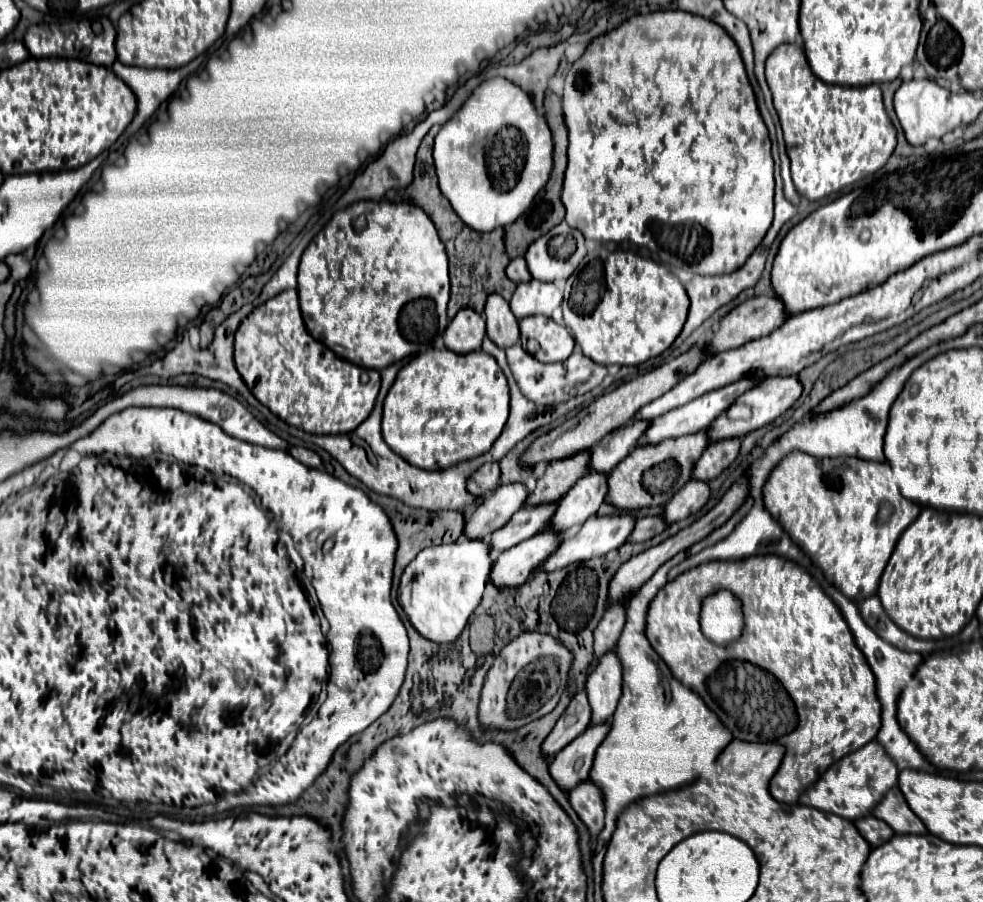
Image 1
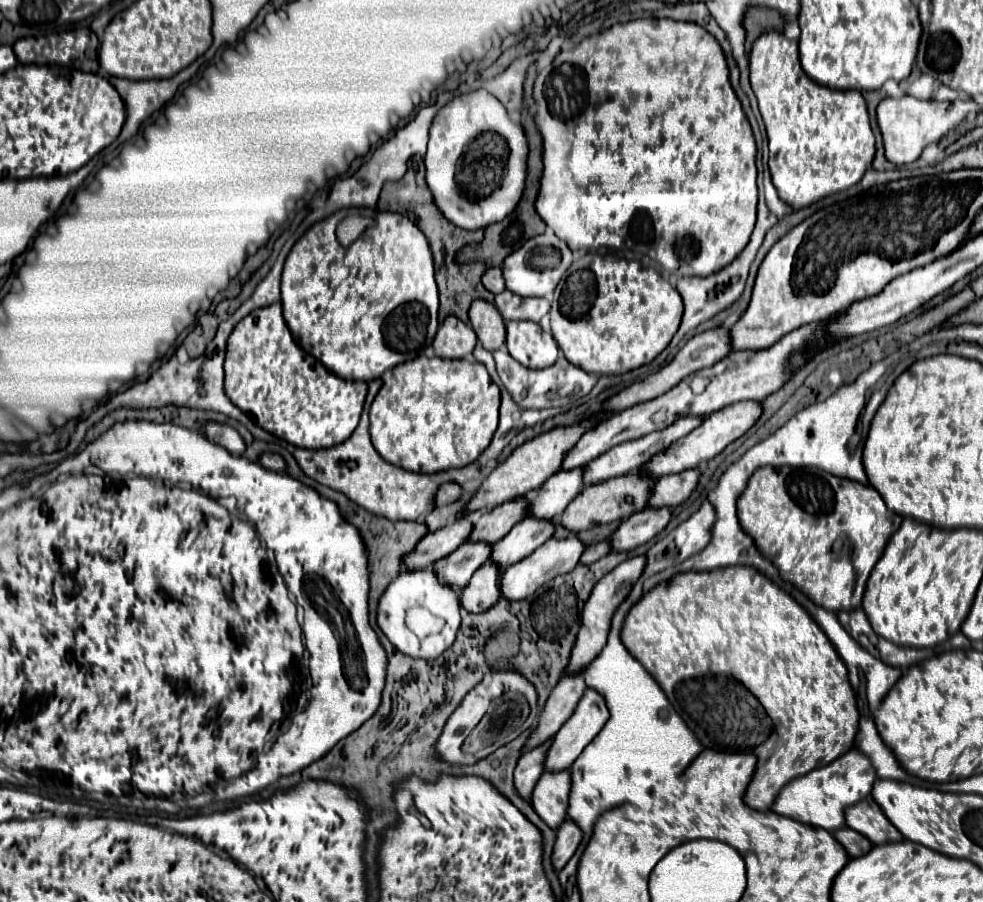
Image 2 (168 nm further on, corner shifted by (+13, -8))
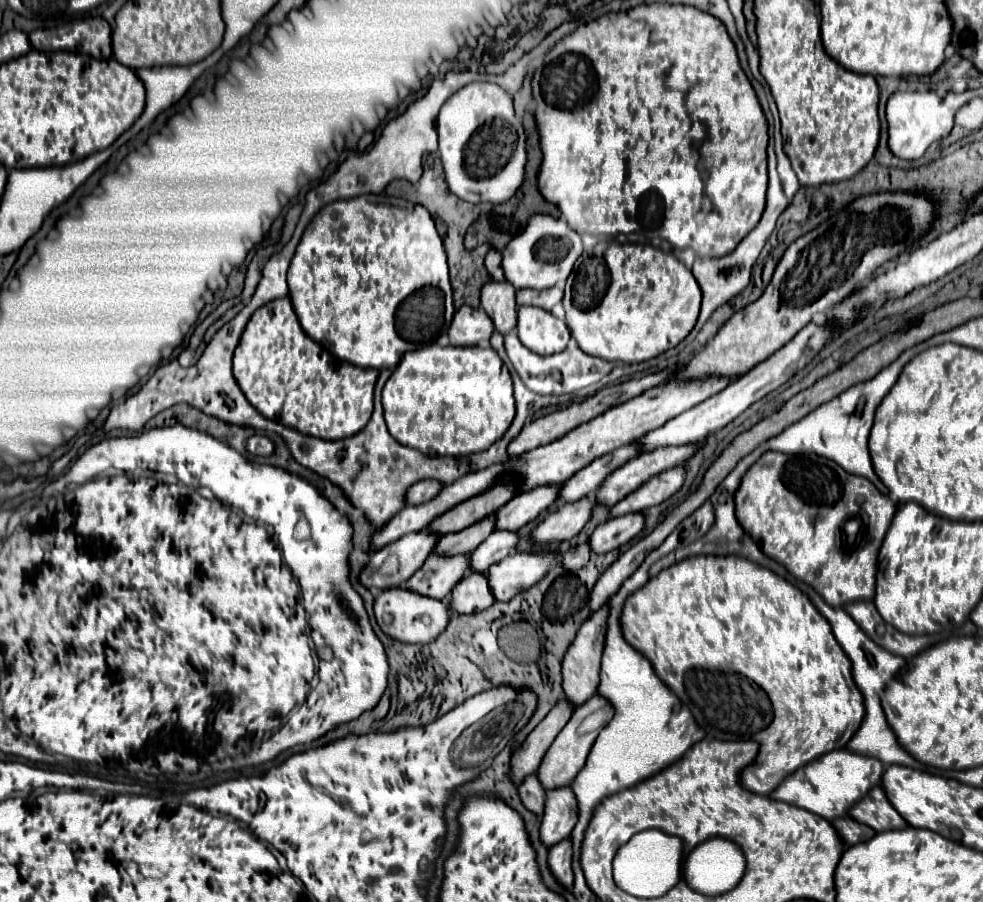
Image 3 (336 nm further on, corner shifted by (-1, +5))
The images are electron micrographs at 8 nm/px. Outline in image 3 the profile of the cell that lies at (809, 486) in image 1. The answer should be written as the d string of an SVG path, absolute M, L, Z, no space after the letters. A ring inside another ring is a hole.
M767 450L745 474L735 490L735 516L743 530L763 548L767 556L783 564L791 576L815 588L831 606L843 606L853 600L873 600L877 552L889 530L895 504L877 492L861 476L845 472L839 464L817 454L781 454Z

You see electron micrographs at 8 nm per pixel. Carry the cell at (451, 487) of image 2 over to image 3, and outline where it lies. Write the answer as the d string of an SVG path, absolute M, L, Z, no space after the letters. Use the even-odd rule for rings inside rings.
M437 480L417 482L411 486L411 490L407 490L407 504L423 504L423 502L435 498L441 488L443 488L443 484Z

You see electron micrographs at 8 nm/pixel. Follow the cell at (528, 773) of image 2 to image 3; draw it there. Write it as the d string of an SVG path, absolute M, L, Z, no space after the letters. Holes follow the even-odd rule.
M535 774L533 776L527 776L525 782L519 786L519 796L523 800L523 806L529 812L533 812L537 816L543 814L543 808L545 808L545 792L543 792L543 786L539 784L539 780L537 780Z

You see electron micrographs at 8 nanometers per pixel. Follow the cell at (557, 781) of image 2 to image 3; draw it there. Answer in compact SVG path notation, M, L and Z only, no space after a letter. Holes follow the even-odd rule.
M557 788L547 792L545 814L541 818L539 836L547 848L565 840L577 824L577 800L571 788Z

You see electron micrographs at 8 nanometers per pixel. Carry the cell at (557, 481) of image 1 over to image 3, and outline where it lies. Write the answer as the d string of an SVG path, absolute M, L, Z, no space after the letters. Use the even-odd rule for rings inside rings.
M495 516L485 518L479 524L473 524L473 526L465 528L465 530L461 530L461 532L441 536L431 554L457 556L457 554L473 552L493 532L493 528L495 528Z

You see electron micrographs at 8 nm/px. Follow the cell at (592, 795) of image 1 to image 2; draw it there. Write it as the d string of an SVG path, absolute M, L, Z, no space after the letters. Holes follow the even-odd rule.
M567 817L557 829L557 843L553 849L553 865L557 871L561 871L565 863L573 857L573 853L581 845L581 839L583 839L581 827Z

